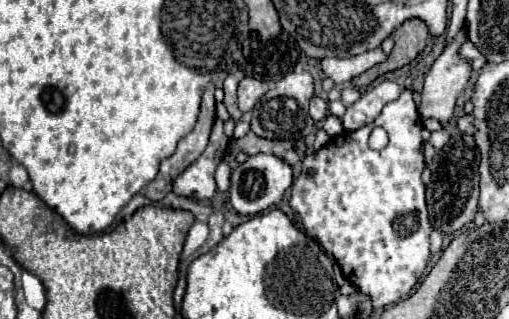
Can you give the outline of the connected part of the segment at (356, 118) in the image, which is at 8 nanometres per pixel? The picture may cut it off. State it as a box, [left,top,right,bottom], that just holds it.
[342,80,400,132]

